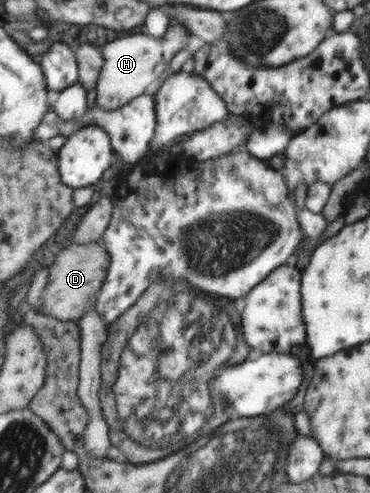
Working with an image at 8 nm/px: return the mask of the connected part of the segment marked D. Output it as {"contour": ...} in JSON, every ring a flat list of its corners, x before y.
{"contour":[[102,240,86,245,63,246,48,269,48,282,40,298,43,314,58,320,78,322,102,293,111,266,110,259,111,254]]}

